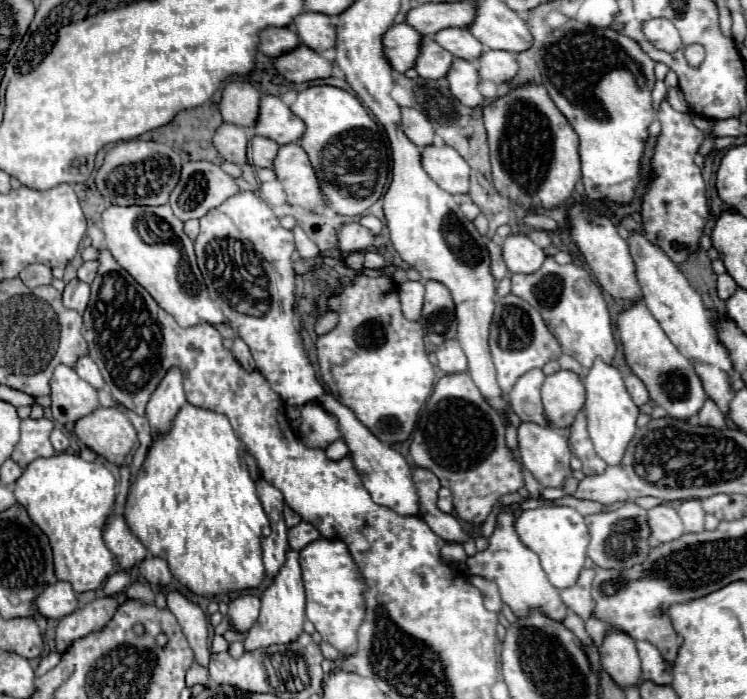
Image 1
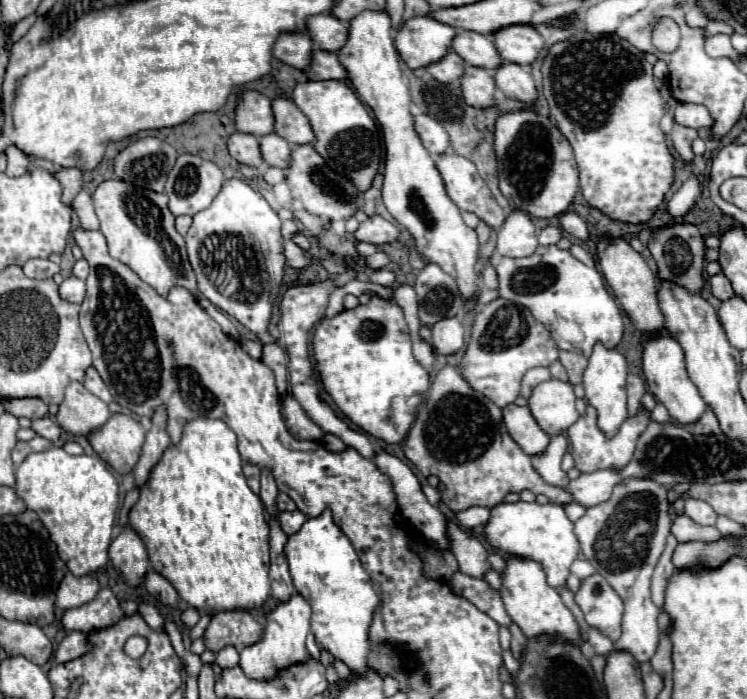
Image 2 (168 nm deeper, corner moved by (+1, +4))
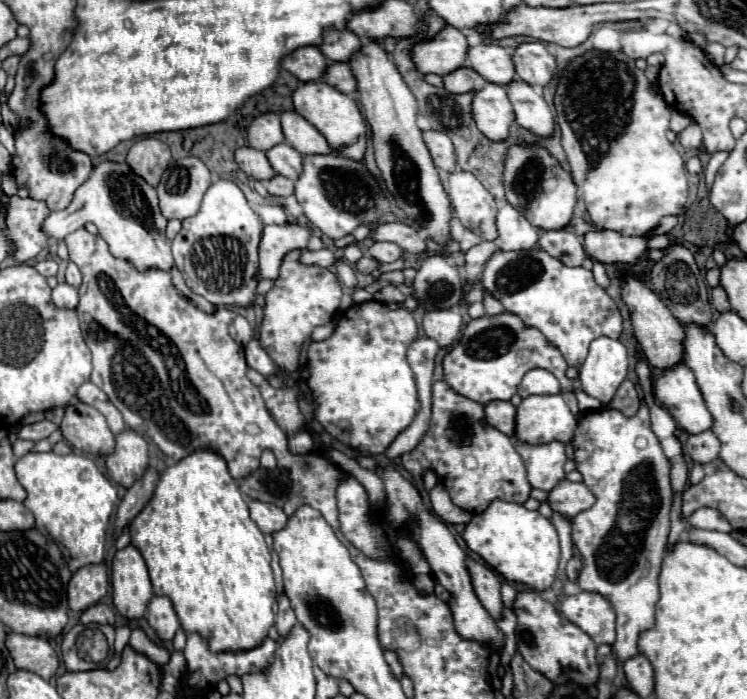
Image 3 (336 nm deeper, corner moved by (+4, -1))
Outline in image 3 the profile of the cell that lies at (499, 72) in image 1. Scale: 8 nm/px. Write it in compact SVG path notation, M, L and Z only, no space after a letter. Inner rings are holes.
M522 80L506 84L506 92L516 116L516 122L536 136L550 136L554 130L554 116L542 98L542 90Z

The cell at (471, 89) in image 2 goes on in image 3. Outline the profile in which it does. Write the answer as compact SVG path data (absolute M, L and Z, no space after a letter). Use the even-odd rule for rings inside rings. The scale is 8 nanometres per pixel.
M488 82L484 88L472 92L472 116L478 130L490 140L504 140L514 120L506 88Z

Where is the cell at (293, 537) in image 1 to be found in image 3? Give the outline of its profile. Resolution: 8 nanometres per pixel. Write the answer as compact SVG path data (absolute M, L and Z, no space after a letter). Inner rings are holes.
M248 500L248 506L250 506L252 520L258 524L258 528L264 534L278 532L288 522L288 516L284 514L284 510L274 506L274 504L264 504L264 502L258 502L258 500Z

